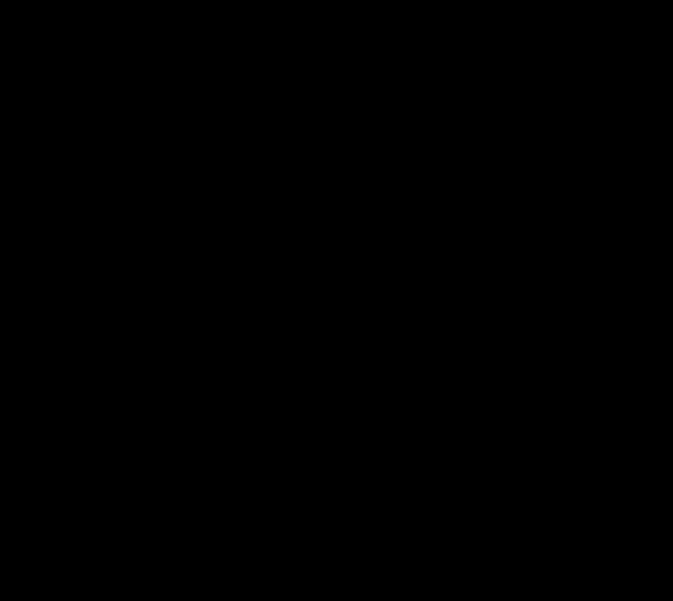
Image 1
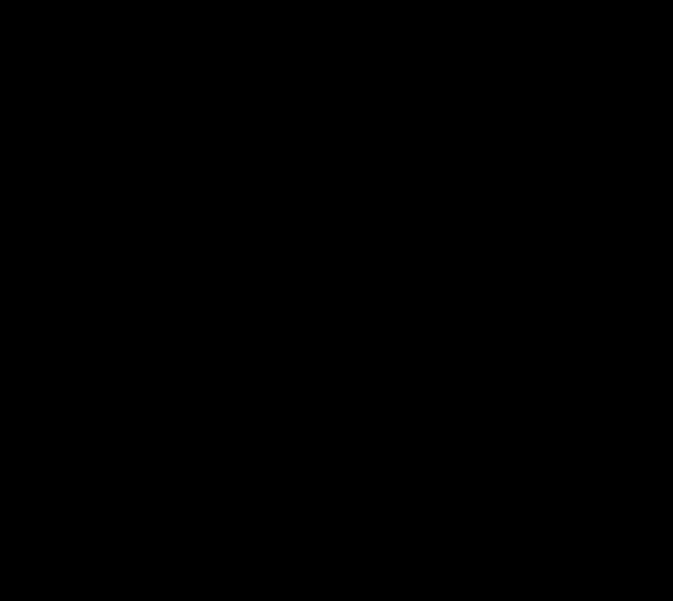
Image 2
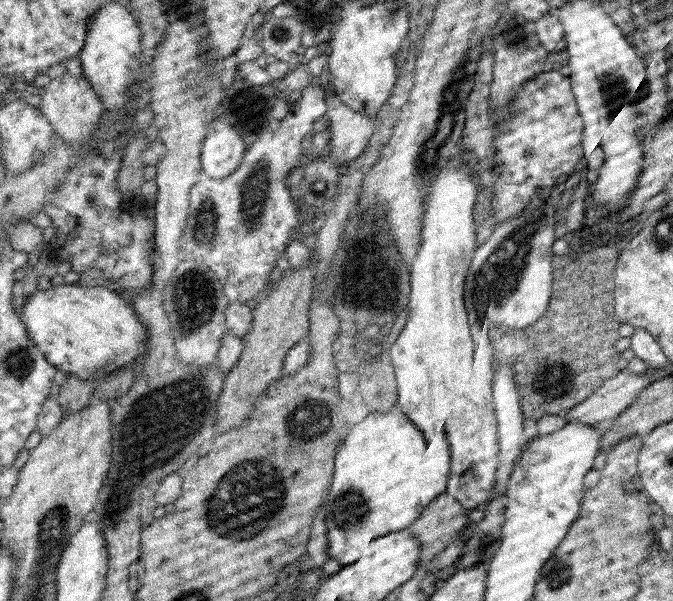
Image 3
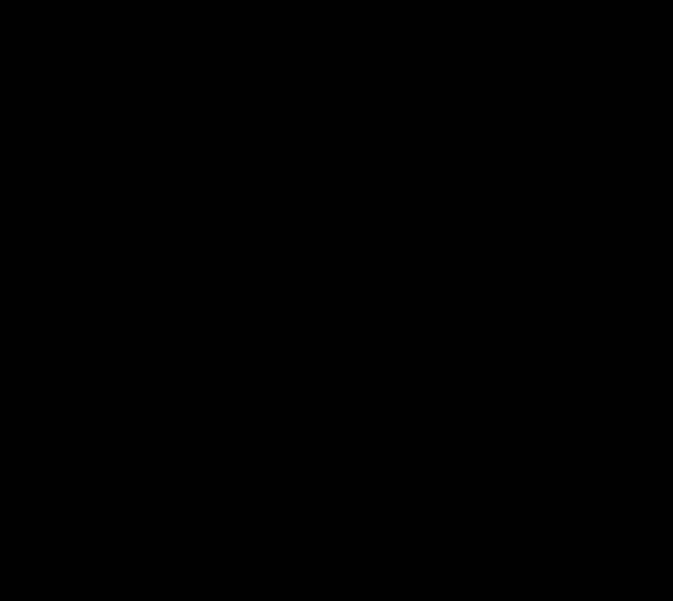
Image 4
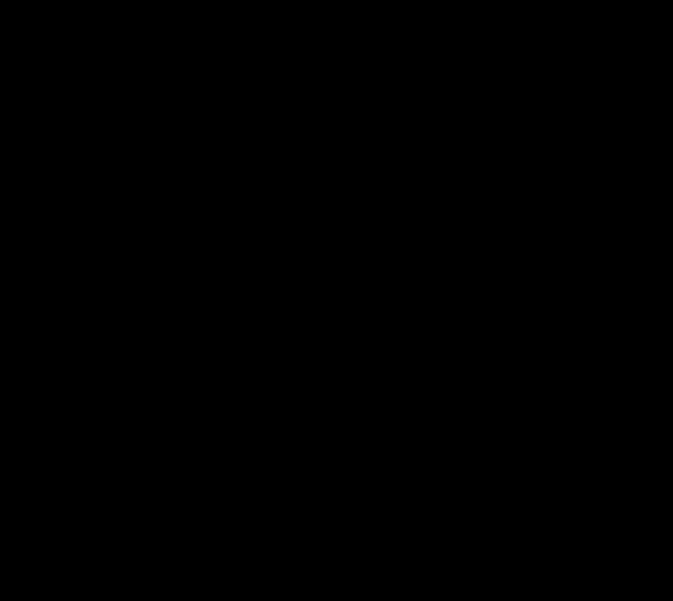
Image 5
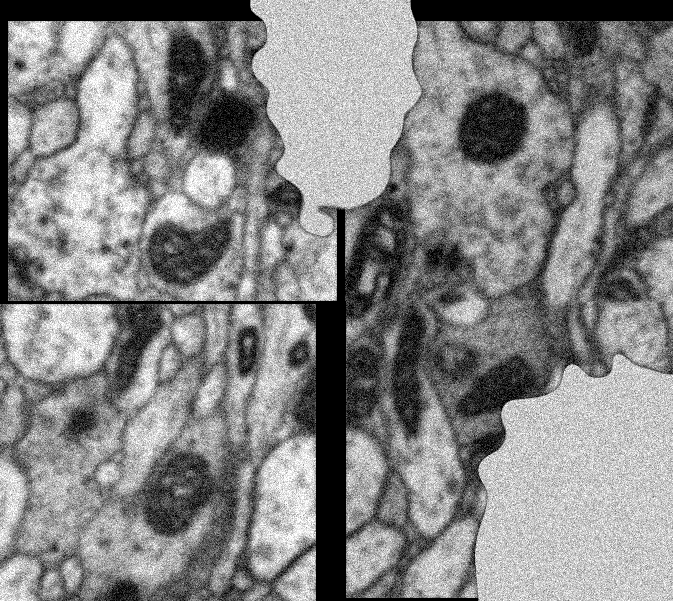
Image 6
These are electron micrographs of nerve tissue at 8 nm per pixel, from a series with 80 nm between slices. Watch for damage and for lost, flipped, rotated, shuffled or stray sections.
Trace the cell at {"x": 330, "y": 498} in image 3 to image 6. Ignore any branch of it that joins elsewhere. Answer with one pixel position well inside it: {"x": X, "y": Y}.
{"x": 304, "y": 490}

